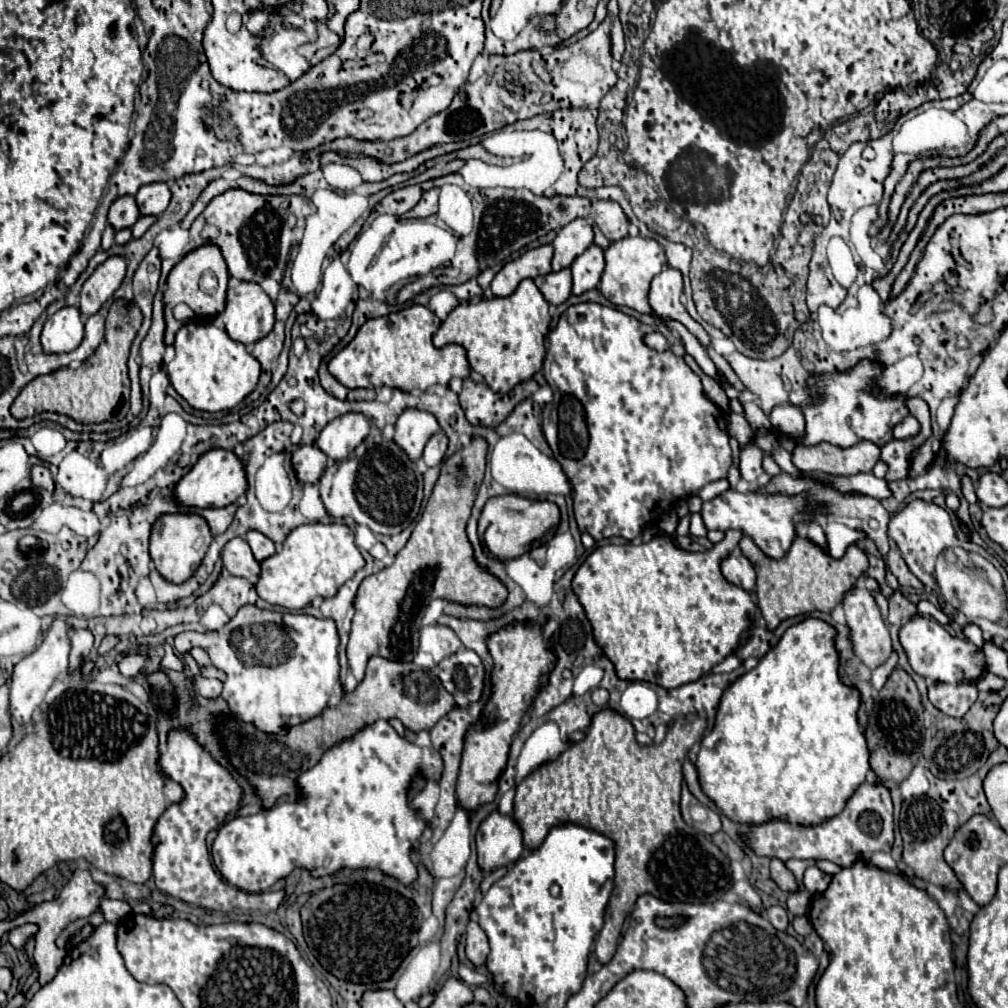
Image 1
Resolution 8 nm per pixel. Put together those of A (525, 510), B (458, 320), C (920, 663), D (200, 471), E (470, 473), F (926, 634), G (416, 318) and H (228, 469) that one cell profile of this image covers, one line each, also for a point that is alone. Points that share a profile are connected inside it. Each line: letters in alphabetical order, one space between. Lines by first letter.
A
B
C F
D H
E
G

